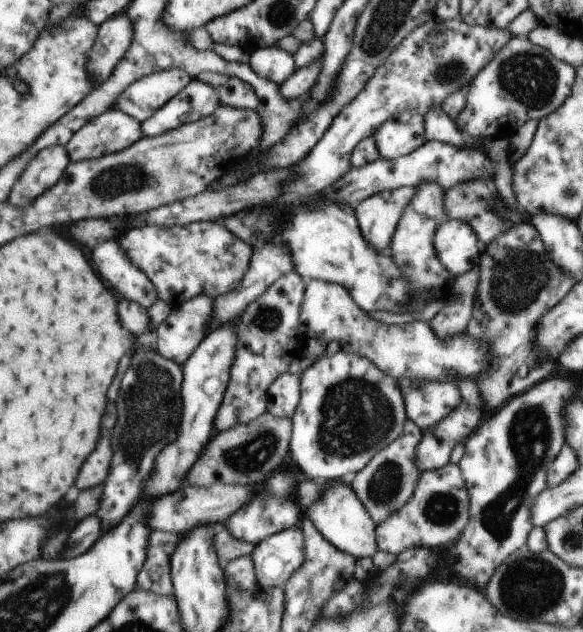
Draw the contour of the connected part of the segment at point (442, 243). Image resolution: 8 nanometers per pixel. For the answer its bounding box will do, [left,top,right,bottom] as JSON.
[432,218,481,277]

